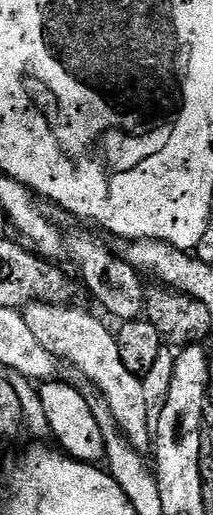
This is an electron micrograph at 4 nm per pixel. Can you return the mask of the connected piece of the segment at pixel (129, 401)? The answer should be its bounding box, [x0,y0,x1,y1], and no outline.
[21,302,152,452]

